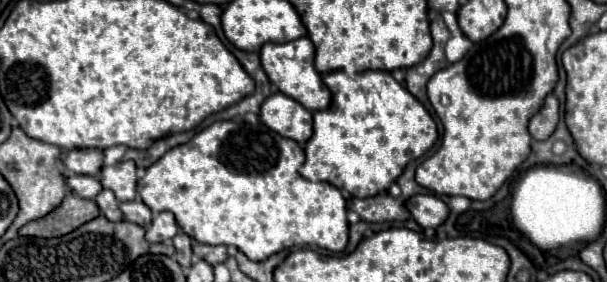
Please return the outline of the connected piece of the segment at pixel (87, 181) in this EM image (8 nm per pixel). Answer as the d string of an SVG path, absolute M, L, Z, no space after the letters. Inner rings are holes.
M68 175L68 185L72 193L84 199L94 199L102 191L102 183L90 175Z

